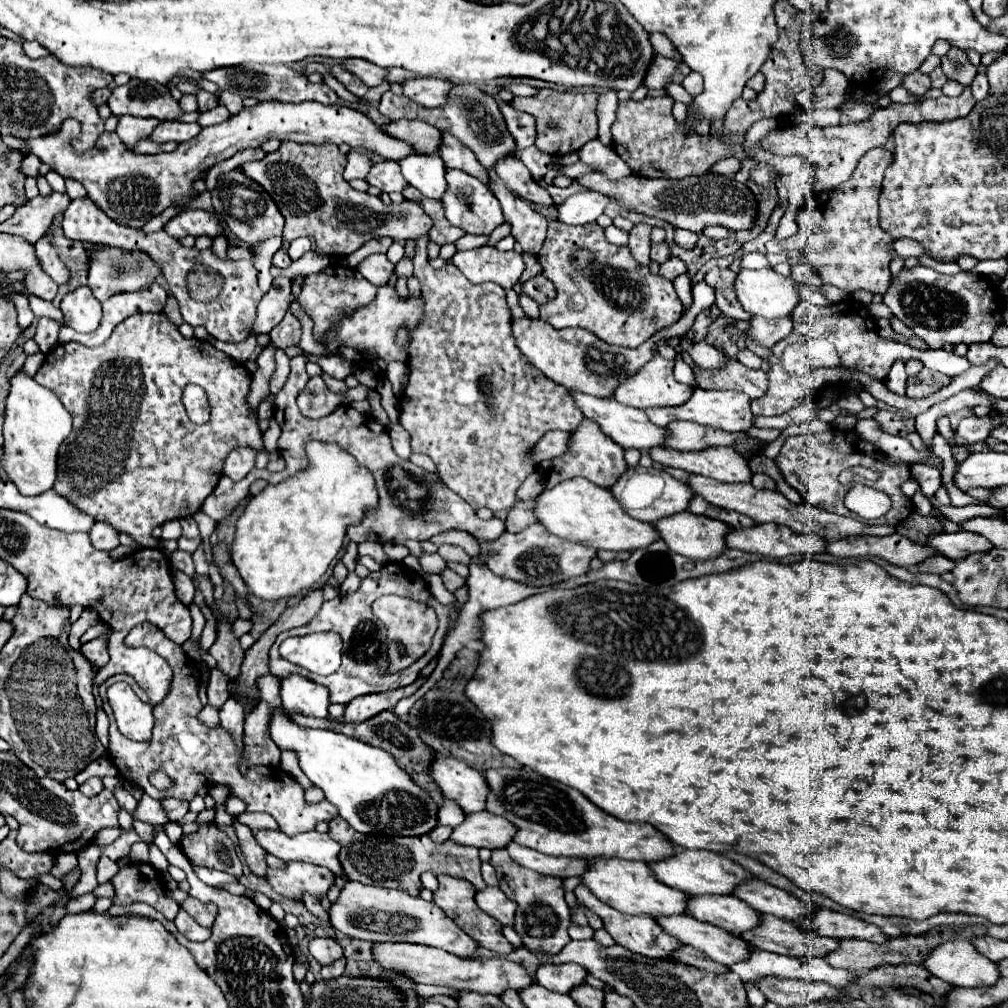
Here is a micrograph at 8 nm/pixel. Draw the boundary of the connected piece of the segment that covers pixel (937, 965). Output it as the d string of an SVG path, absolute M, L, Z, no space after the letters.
M955 939L933 949L923 967L955 987L991 987L999 981L999 965L983 957L971 941Z

